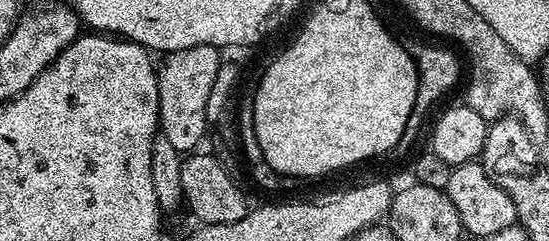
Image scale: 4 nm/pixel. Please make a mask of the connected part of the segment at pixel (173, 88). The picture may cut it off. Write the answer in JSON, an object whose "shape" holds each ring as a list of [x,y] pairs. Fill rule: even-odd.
{"shape":[[[210,44],[188,46],[182,50],[165,53],[163,64],[158,68],[158,127],[160,135],[168,138],[172,146],[183,154],[190,154],[206,136],[208,123],[206,109],[212,94],[212,82],[224,63],[219,49]]]}

